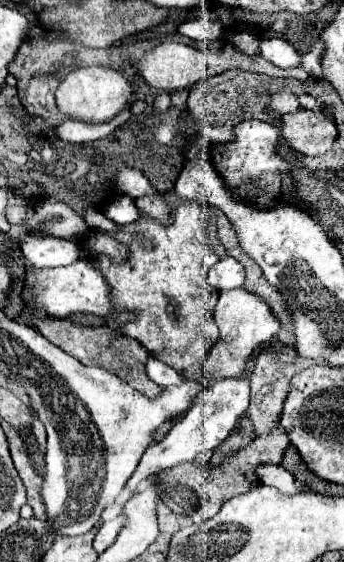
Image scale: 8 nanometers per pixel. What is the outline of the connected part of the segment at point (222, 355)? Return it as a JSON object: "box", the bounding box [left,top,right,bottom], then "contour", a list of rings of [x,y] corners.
{"box":[203,288,283,378],"contour":[[[233,288],[233,290],[223,290],[219,296],[219,302],[215,306],[215,322],[219,326],[219,340],[207,354],[203,368],[213,376],[221,374],[225,378],[231,376],[243,376],[247,358],[255,350],[255,346],[269,342],[283,326],[275,318],[271,306],[259,296],[253,294],[245,288]]]}

